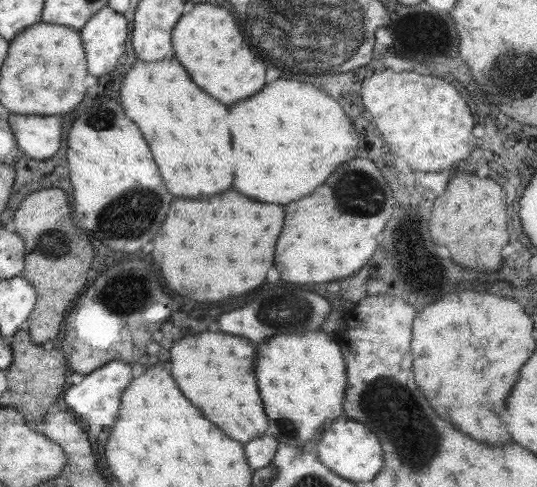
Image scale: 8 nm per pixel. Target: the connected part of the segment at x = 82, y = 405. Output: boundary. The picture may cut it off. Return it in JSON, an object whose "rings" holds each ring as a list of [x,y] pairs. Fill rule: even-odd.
{"rings":[[[107,362],[95,372],[87,374],[83,380],[79,381],[79,384],[69,386],[63,394],[63,402],[77,420],[81,418],[87,424],[111,426],[115,422],[115,414],[119,410],[119,398],[131,380],[131,366],[125,362]]]}

